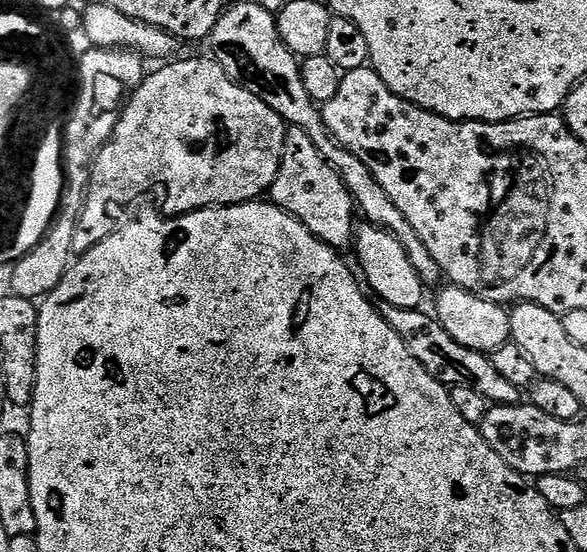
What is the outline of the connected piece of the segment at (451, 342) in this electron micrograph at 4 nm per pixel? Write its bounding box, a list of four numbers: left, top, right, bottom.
[376,301,522,405]

